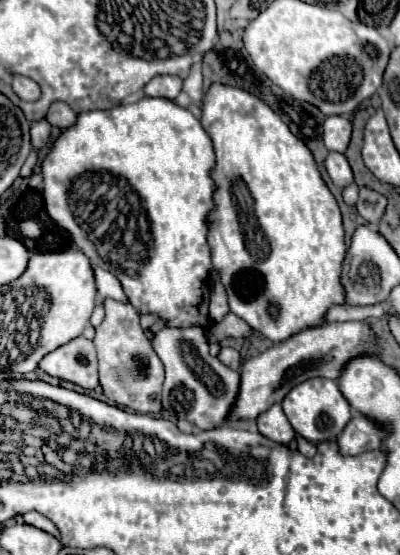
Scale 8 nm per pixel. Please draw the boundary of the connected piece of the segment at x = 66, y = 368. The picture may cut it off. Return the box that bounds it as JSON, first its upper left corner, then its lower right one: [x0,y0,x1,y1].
[40,337,98,389]

